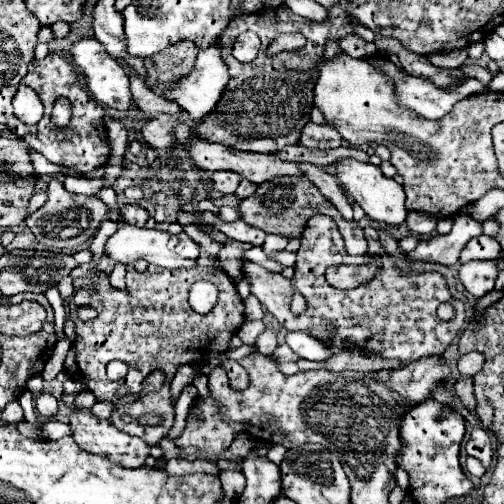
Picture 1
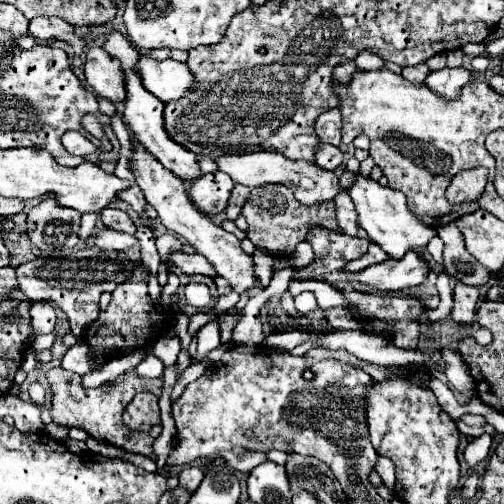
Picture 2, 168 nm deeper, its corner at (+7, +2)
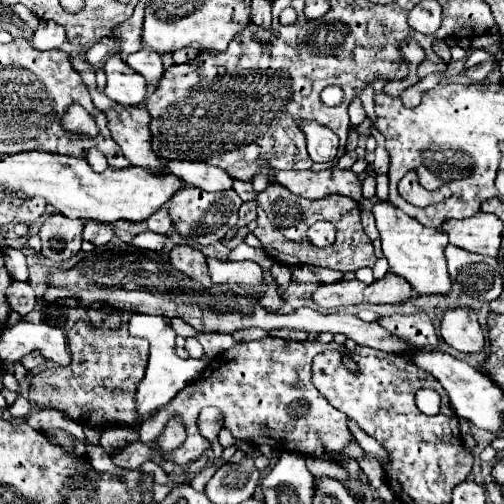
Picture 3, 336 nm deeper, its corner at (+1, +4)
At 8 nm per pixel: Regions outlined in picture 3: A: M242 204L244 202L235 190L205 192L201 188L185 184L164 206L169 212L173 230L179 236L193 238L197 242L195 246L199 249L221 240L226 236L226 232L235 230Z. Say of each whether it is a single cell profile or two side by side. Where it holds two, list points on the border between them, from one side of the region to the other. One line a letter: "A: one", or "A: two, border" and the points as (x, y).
A: one

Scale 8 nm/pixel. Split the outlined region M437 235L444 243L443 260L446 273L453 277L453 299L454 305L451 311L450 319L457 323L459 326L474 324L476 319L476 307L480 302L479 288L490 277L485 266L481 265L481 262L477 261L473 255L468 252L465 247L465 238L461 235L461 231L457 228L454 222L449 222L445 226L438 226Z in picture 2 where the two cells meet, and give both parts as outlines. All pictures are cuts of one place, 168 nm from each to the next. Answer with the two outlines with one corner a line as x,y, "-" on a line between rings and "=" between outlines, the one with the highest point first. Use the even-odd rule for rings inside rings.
455,221
445,226
438,226
436,231
444,243
443,260
446,273
453,278
460,278
465,284
481,287
491,273
468,252
465,238
=
453,278
453,288
454,305
450,319
459,326
474,324
476,307
480,302
480,287
465,284
460,278

